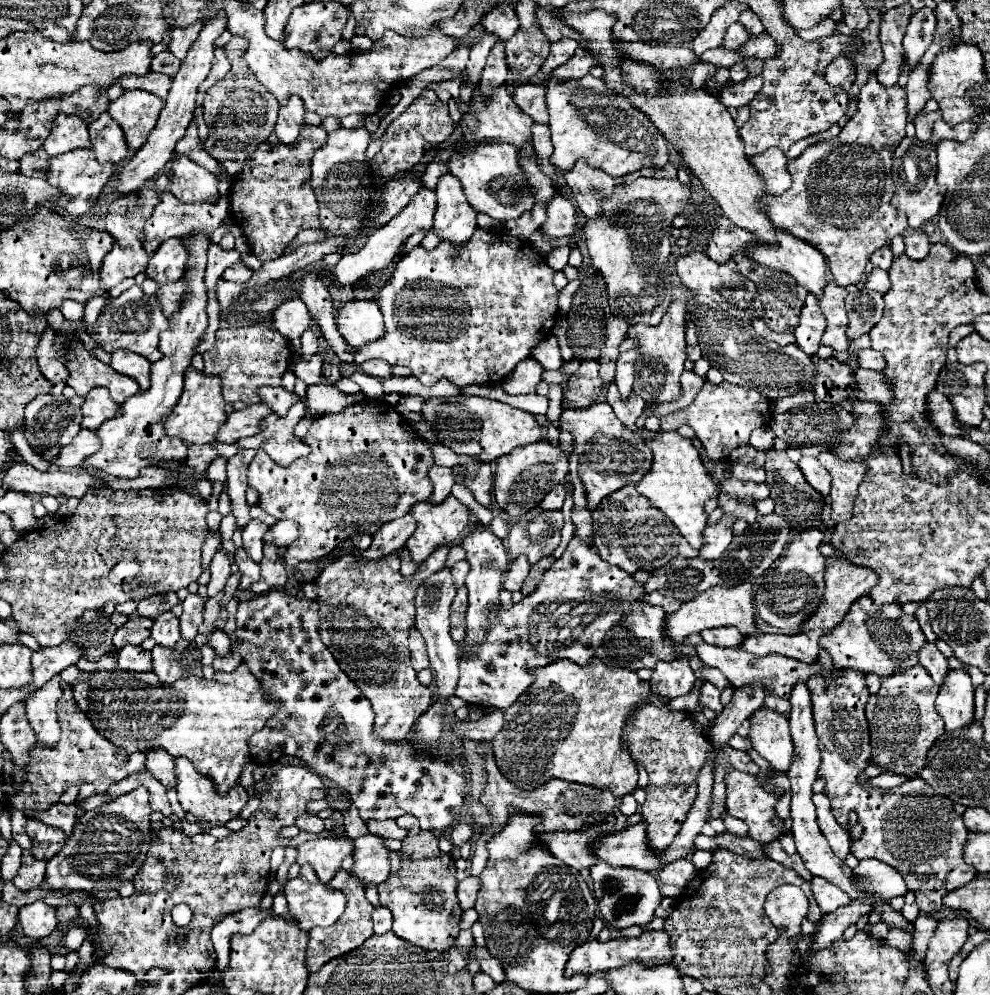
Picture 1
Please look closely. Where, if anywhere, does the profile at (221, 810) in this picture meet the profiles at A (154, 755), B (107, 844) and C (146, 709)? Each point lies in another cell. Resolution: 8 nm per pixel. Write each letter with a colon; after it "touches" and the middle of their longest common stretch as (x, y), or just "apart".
A: touches (175, 772)
B: apart
C: touches (205, 774)

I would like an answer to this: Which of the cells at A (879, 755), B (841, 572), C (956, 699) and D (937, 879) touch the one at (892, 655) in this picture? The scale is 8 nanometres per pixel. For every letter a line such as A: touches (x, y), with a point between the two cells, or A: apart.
A: touches (900, 672)
B: touches (849, 609)
C: apart
D: touches (837, 666)

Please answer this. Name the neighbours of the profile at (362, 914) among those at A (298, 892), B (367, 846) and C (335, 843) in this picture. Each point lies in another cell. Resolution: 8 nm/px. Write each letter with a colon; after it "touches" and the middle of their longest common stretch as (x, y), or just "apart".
A: touches (341, 913)
B: touches (359, 878)
C: touches (333, 875)

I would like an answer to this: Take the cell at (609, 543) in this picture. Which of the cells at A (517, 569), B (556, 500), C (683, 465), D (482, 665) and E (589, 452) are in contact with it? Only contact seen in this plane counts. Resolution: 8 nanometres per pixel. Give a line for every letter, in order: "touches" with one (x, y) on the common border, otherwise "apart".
A: apart
B: apart
C: touches (660, 509)
D: touches (608, 562)
E: touches (613, 492)

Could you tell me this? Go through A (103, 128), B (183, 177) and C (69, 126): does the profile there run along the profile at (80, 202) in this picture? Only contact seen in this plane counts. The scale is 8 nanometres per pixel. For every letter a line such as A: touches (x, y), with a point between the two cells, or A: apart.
A: touches (99, 161)
B: apart
C: touches (70, 150)

